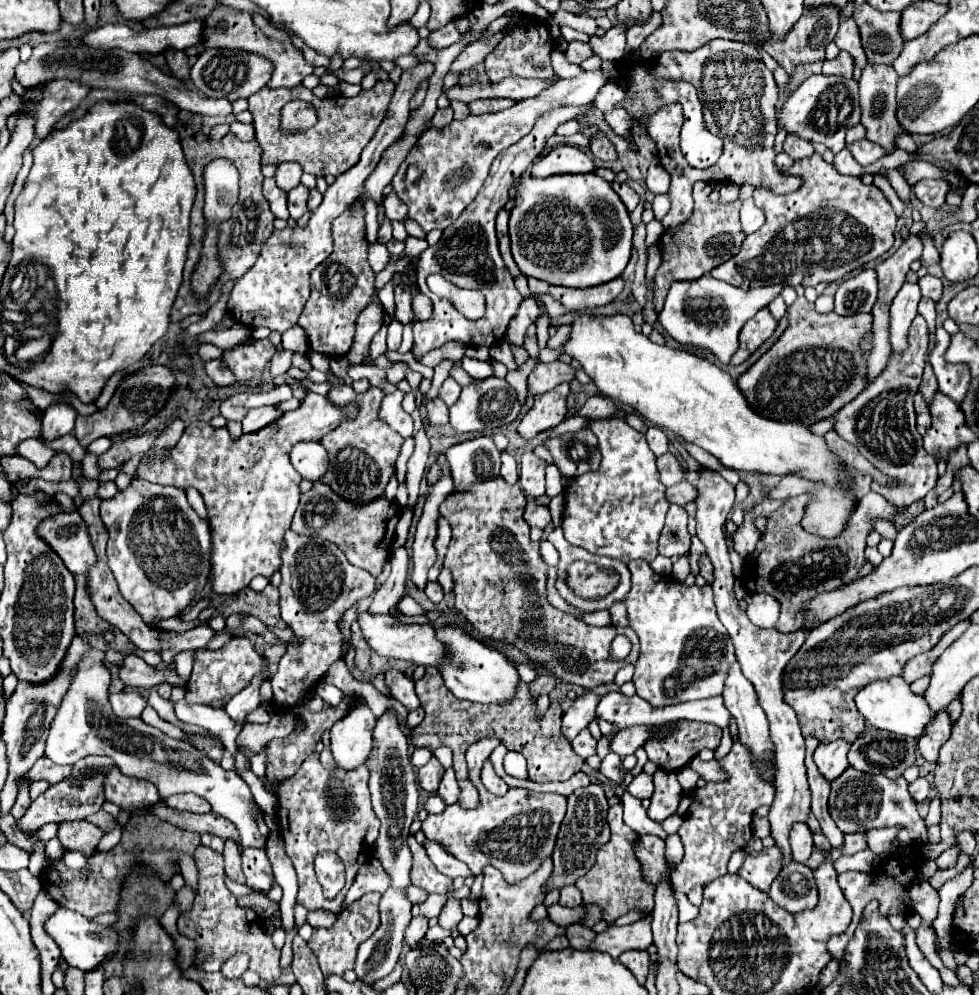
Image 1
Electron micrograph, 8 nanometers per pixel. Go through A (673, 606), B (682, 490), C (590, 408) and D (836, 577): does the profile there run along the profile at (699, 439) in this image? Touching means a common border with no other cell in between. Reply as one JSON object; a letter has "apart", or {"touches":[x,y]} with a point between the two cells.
{"A":"apart","B":"apart","C":{"touches":[610,398]},"D":{"touches":[822,536]}}

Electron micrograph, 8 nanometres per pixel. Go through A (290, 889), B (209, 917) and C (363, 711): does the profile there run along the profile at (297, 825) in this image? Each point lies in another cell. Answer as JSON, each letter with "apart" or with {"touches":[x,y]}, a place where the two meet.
{"A":{"touches":[291,862]},"B":"apart","C":{"touches":[349,770]}}

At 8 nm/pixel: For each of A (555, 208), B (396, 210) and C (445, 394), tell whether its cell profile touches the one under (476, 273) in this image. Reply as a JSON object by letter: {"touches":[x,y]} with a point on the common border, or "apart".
{"A":{"touches":[519,179]},"B":"apart","C":"apart"}

